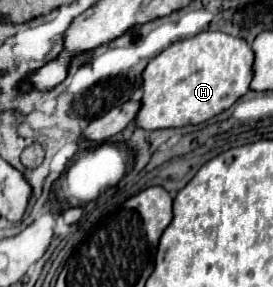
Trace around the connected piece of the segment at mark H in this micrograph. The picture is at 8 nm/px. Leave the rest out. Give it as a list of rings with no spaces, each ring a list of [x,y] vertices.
[[[203,31],[169,45],[143,71],[143,105],[135,123],[153,131],[199,125],[219,115],[249,91],[253,59],[253,49],[245,39],[221,31]]]

